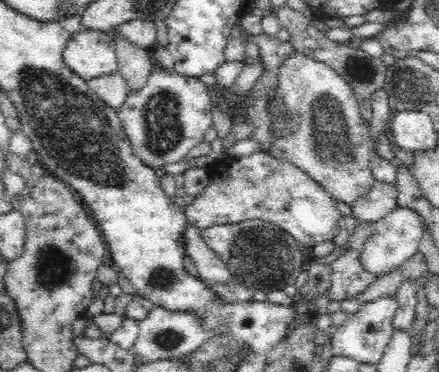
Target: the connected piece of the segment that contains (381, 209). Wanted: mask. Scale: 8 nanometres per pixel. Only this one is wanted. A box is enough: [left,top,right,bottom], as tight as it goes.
[351,181,398,223]

